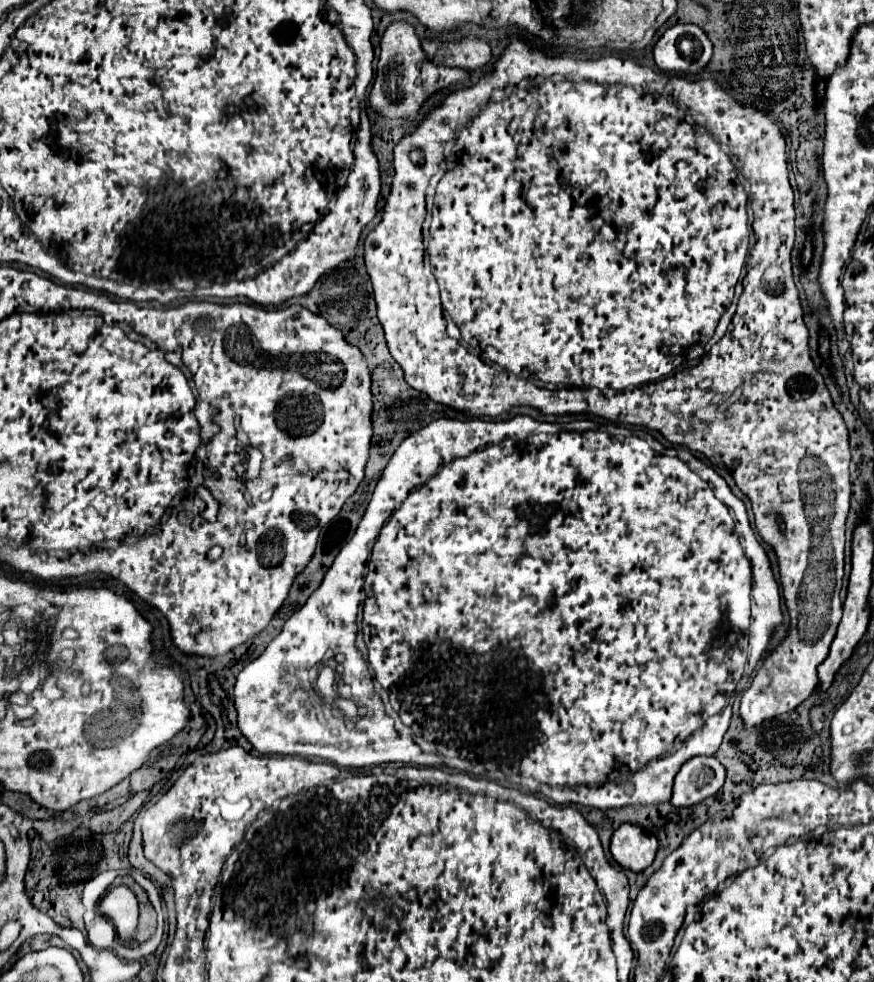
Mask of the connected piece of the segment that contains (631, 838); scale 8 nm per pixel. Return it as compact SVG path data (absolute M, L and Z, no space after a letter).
M622 824L610 842L610 852L614 860L632 872L646 870L656 856L656 838L634 824Z

